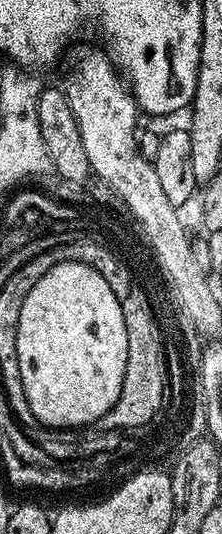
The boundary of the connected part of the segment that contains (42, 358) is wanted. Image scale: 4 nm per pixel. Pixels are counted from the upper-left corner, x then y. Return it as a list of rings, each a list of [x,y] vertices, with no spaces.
[[[63,262],[50,266],[45,276],[41,276],[41,280],[37,280],[37,284],[33,284],[33,288],[25,296],[25,304],[21,304],[21,320],[17,324],[17,364],[21,368],[21,384],[36,423],[44,428],[80,428],[79,426],[87,426],[90,422],[91,425],[98,423],[100,418],[115,409],[121,396],[128,348],[129,336],[125,336],[123,303],[113,294],[99,269],[92,264],[81,262]]]

